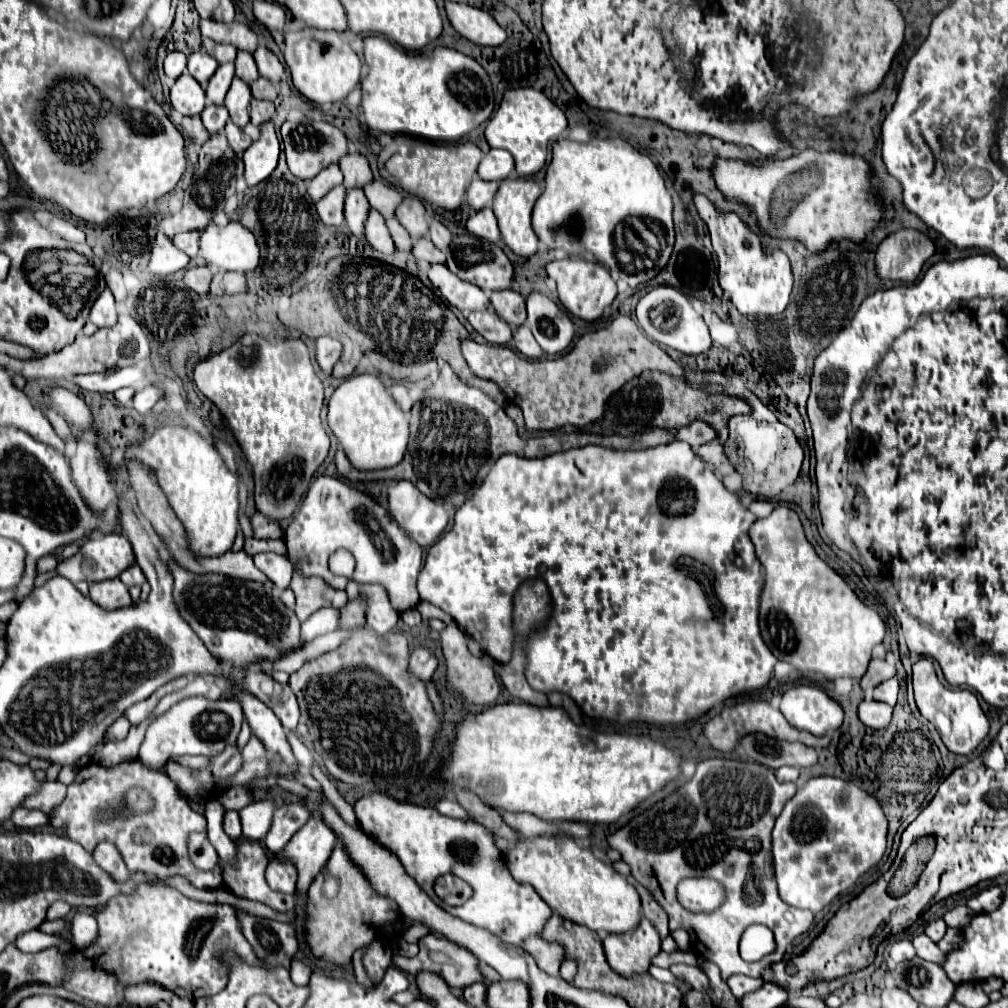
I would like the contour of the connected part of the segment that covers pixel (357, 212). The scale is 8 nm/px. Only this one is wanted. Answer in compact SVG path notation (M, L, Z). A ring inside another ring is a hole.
M348 190L344 216L346 216L348 228L358 238L364 238L364 224L366 224L368 212L370 212L370 204L368 204L364 192L362 190Z

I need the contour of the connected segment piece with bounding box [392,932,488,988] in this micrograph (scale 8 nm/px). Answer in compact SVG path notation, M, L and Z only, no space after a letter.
M428 934L426 938L420 940L420 950L418 956L408 958L400 955L393 955L392 964L402 969L407 974L416 974L420 970L430 970L430 972L438 972L440 976L444 976L444 980L452 986L452 988L466 988L474 982L486 982L486 978L482 976L480 968L478 968L478 960L476 956L472 956L472 952L468 952L466 948L460 948L458 944L450 942L448 938L444 936L438 936L438 934Z

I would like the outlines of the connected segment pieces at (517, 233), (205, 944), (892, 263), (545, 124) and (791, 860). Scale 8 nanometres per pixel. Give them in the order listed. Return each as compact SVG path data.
M510 176L510 178L502 180L502 184L498 186L498 192L494 196L492 210L494 210L494 216L498 220L498 228L500 228L502 240L518 256L532 256L538 250L538 238L536 238L534 230L532 230L530 216L532 216L532 208L534 208L534 202L538 200L540 192L542 190L534 180Z
M138 884L134 892L130 894L118 894L96 914L98 922L98 936L96 940L78 950L68 958L66 970L70 972L70 978L64 980L62 988L94 1002L100 1006L120 1006L124 1002L124 988L142 984L142 982L156 982L168 990L172 990L180 998L202 998L202 996L214 996L224 990L228 982L228 968L220 964L220 954L224 952L236 952L240 960L246 964L260 964L256 954L252 952L252 946L242 934L238 916L232 906L228 904L206 904L192 898L182 896L178 890L164 888L164 886L150 886L150 884Z
M898 230L878 246L876 272L886 280L914 282L934 250L934 242L926 234L918 230Z
M530 86L510 88L504 92L504 98L502 98L498 110L488 120L486 140L488 140L490 148L508 150L514 156L518 176L532 176L544 166L550 142L558 140L562 136L562 132L566 130L566 126L568 126L568 122L566 122L564 112L542 92L538 92Z
M820 776L808 780L784 806L772 832L772 854L780 898L796 908L820 912L866 870L878 864L886 850L888 820L880 802L856 784Z

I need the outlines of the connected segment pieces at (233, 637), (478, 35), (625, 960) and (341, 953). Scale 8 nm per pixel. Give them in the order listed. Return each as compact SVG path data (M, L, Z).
M176 562L168 566L174 576L174 600L180 614L200 636L206 648L224 662L234 666L254 666L264 658L274 662L278 654L302 646L302 640L298 638L300 622L294 610L280 602L278 590L270 588L270 584L214 574L196 576L180 568Z
M446 2L446 14L452 28L474 44L500 46L506 40L504 28L498 26L498 22L480 8L458 2Z
M642 918L632 934L608 934L604 938L608 964L620 976L644 974L652 966L652 958L660 952L660 936L650 920Z
M342 844L334 848L330 860L322 868L322 872L314 878L308 890L306 904L306 944L312 954L324 962L332 962L336 966L346 966L352 962L352 954L374 940L388 936L388 928L396 926L400 916L398 904L390 898L378 896L364 874L352 864L346 852L342 852Z

